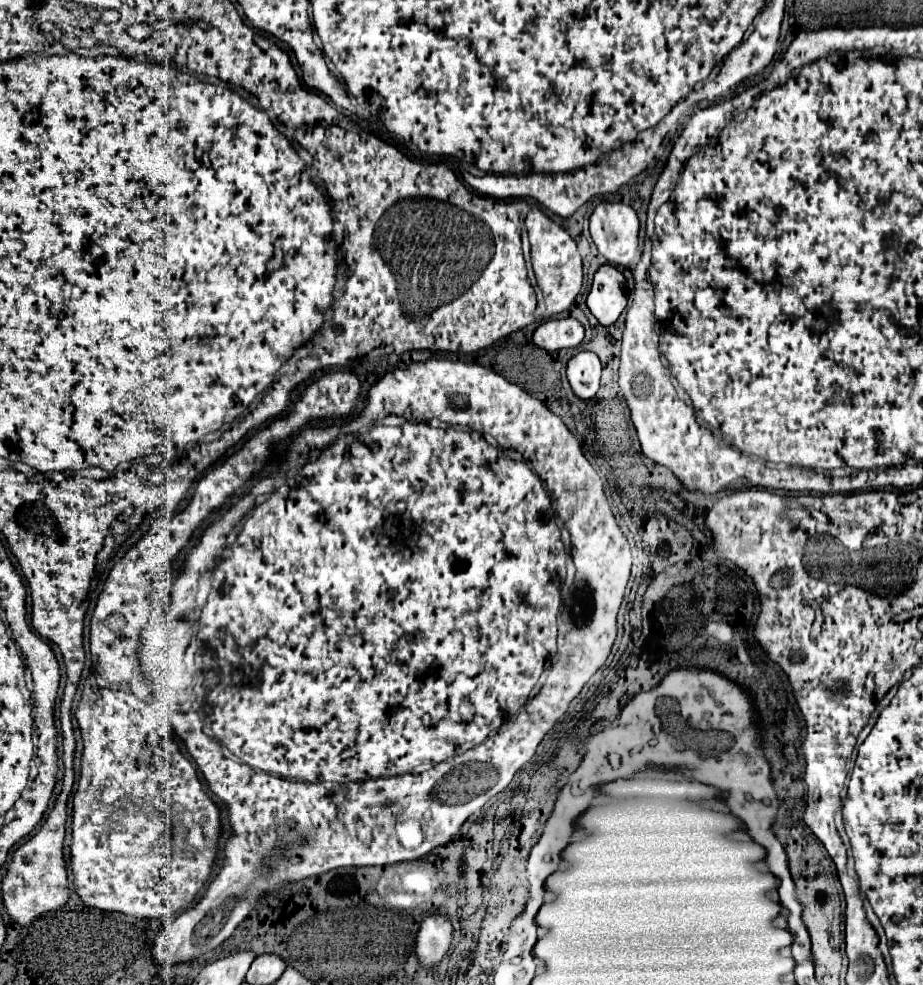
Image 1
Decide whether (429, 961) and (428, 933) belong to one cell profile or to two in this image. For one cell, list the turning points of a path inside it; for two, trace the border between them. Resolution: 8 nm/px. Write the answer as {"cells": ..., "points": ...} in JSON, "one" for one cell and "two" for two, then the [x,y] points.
{"cells":"one","points":[[428,947]]}

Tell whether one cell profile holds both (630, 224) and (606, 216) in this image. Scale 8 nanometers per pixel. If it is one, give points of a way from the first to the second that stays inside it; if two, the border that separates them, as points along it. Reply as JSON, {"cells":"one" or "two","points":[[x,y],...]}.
{"cells":"one","points":[[615,223]]}

